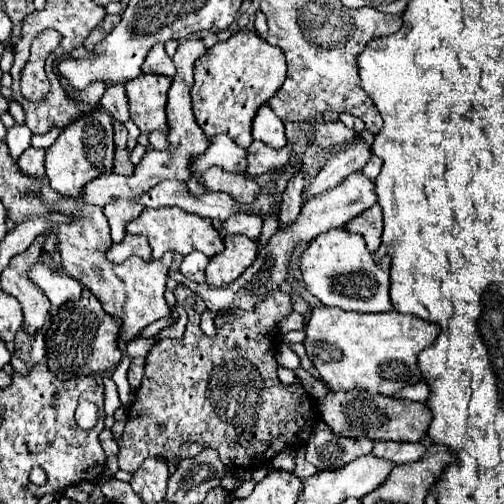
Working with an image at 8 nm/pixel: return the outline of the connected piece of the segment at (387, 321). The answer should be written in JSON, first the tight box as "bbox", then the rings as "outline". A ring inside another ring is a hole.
{"bbox":[305,307,439,395],"outline":[[[319,307],[311,311],[311,317],[305,325],[305,349],[307,357],[315,365],[319,377],[327,383],[331,391],[349,391],[353,387],[365,387],[371,393],[393,395],[405,385],[415,385],[421,381],[417,369],[417,355],[429,347],[439,335],[439,325],[433,325],[415,315],[401,315],[397,311],[389,313],[355,313],[343,311],[339,307]]]}

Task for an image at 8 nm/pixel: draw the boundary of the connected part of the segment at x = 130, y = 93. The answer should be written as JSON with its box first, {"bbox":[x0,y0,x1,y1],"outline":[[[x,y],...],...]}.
{"bbox":[125,73,171,133],"outline":[[[145,73],[125,83],[131,121],[141,129],[141,133],[151,131],[167,133],[169,127],[165,121],[165,103],[169,85],[171,77],[145,75]]]}

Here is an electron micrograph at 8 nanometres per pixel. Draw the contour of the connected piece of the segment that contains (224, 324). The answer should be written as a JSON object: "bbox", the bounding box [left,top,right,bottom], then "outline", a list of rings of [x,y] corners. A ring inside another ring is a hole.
{"bbox":[119,285,317,473],"outline":[[[177,285],[173,293],[177,303],[187,311],[189,323],[181,339],[161,339],[149,349],[145,357],[143,381],[135,391],[135,401],[127,411],[125,431],[119,439],[119,469],[133,473],[149,457],[171,461],[175,459],[185,441],[195,441],[201,447],[217,449],[219,459],[225,463],[227,469],[247,471],[253,471],[261,465],[269,465],[269,461],[287,447],[303,447],[311,429],[317,423],[313,401],[309,395],[305,395],[299,383],[279,383],[275,361],[279,321],[293,311],[291,297],[281,291],[271,291],[251,311],[233,309],[227,313],[219,313],[215,317],[217,335],[207,337],[199,327],[201,315],[207,311],[205,301],[185,285]]]}

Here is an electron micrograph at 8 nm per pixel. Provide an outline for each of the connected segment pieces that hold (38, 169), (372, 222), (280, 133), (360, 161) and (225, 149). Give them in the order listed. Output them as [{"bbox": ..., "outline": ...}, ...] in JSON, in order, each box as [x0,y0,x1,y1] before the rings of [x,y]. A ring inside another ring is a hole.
[{"bbox":[17,147,45,177],"outline":[[[29,147],[17,161],[17,167],[23,175],[27,177],[45,177],[45,167],[43,167],[43,159],[45,159],[45,149],[35,149]]]},{"bbox":[345,205,383,253],"outline":[[[373,205],[373,207],[367,209],[365,213],[361,213],[359,217],[351,219],[351,221],[345,225],[345,231],[363,235],[367,249],[369,249],[371,253],[375,253],[377,247],[379,247],[379,243],[381,243],[381,231],[383,231],[381,205]]]},{"bbox":[253,105,287,149],"outline":[[[263,105],[253,117],[253,139],[259,139],[273,149],[279,149],[287,143],[283,121],[269,109],[269,105]]]},{"bbox":[305,141,373,197],"outline":[[[353,141],[349,145],[343,145],[337,155],[319,171],[315,179],[311,179],[309,189],[305,191],[307,197],[315,197],[335,185],[339,185],[349,173],[361,171],[363,165],[373,157],[371,147],[363,141]]]},{"bbox":[187,135,245,195],"outline":[[[217,135],[209,141],[209,149],[205,151],[205,155],[201,155],[195,163],[193,163],[193,177],[187,183],[189,191],[193,195],[201,195],[207,193],[205,185],[199,183],[199,173],[219,165],[229,173],[243,173],[245,171],[245,149],[241,149],[239,145],[235,145],[227,135]]]}]

